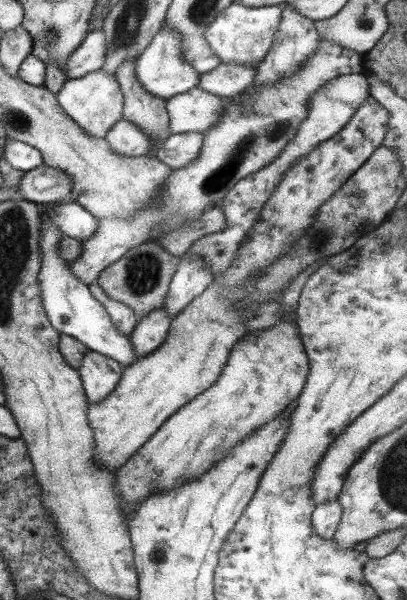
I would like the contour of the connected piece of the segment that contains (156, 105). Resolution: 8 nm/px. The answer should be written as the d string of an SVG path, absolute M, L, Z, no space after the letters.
M134 60L121 62L115 70L114 77L123 94L122 118L136 124L152 138L154 144L146 155L156 158L155 151L170 134L165 100L151 96L145 88L141 88L142 84L135 76Z

